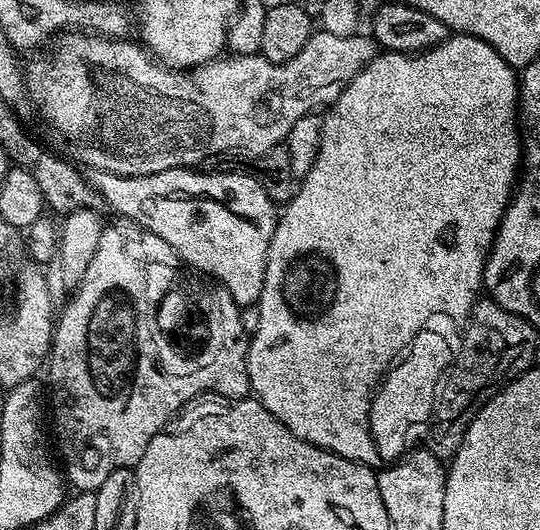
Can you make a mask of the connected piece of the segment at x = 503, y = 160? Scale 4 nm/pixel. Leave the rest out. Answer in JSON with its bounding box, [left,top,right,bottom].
[246,33,523,467]

